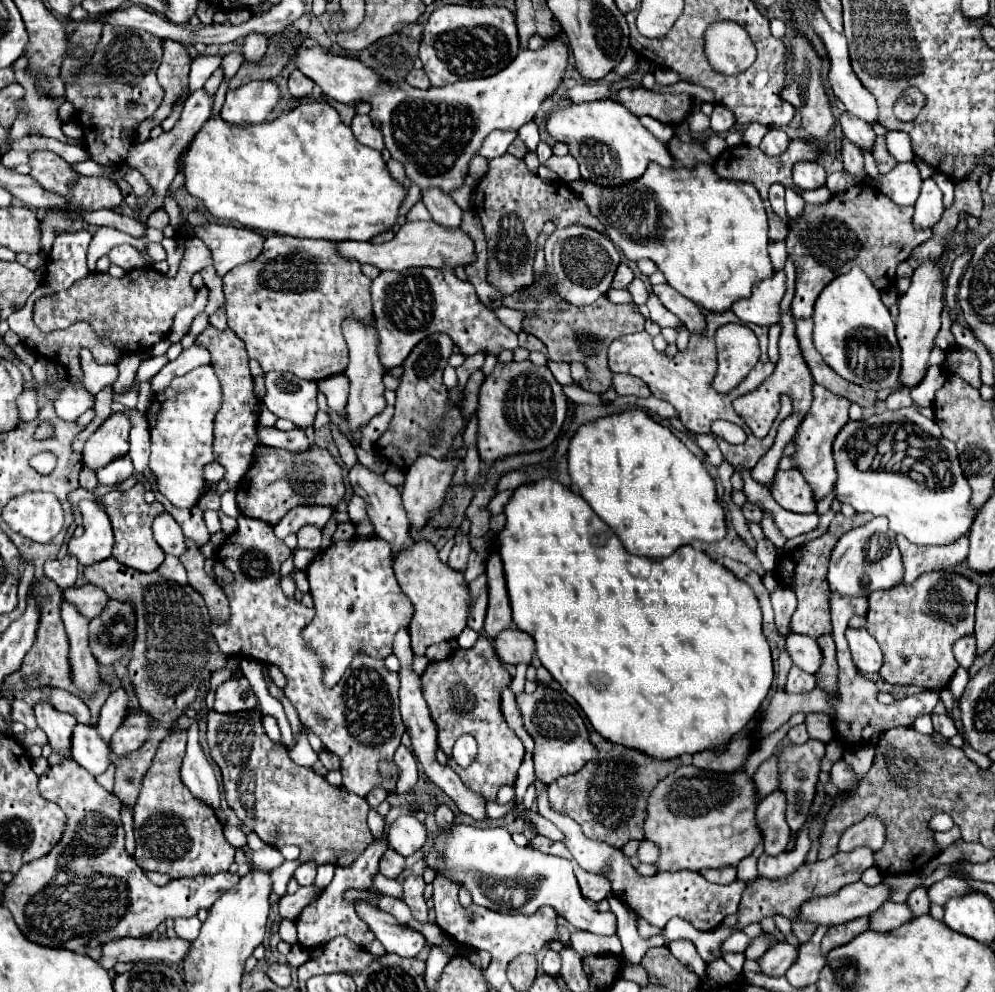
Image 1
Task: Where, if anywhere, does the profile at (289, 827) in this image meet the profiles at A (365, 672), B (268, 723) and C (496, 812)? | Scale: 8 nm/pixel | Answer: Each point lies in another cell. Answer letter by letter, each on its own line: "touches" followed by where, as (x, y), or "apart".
A: touches (352, 792)
B: touches (267, 734)
C: apart

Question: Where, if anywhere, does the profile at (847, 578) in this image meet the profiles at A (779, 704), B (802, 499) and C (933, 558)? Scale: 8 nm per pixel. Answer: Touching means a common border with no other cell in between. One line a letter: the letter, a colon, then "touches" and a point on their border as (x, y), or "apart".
A: touches (848, 595)
B: apart
C: touches (901, 557)

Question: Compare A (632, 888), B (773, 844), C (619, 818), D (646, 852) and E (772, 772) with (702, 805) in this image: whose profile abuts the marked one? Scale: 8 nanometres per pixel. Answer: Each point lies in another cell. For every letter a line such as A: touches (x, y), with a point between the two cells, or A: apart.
A: touches (678, 870)
B: touches (755, 823)
C: touches (651, 794)
D: touches (654, 845)
E: touches (755, 789)

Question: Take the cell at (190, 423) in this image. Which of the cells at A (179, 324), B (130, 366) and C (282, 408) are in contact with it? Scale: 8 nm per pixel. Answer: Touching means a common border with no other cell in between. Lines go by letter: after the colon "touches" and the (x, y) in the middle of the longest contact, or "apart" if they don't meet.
A: apart
B: apart
C: apart

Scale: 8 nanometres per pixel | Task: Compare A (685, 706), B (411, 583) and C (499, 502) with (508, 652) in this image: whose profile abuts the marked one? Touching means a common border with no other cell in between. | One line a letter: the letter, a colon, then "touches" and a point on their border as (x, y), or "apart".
A: touches (528, 634)
B: apart
C: apart

